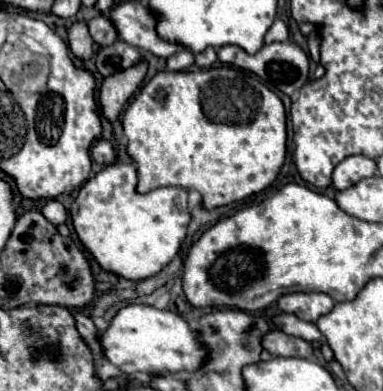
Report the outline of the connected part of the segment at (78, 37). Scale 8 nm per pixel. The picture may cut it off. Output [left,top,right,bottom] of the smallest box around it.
[68,21,92,59]

